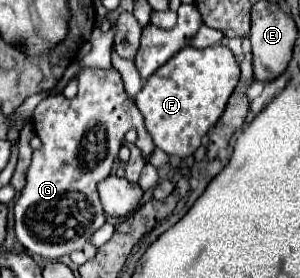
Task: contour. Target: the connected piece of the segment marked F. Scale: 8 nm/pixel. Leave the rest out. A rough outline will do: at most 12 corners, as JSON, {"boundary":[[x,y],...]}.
{"boundary":[[221,44],[187,46],[135,96],[153,144],[195,154],[239,82]]}

